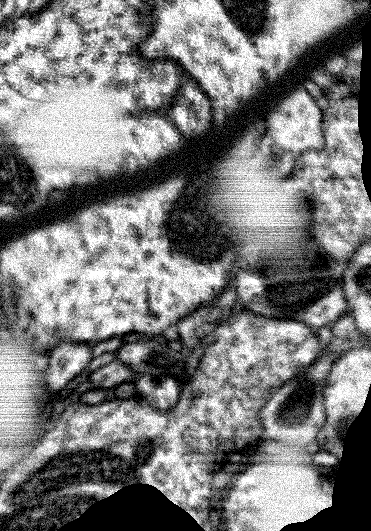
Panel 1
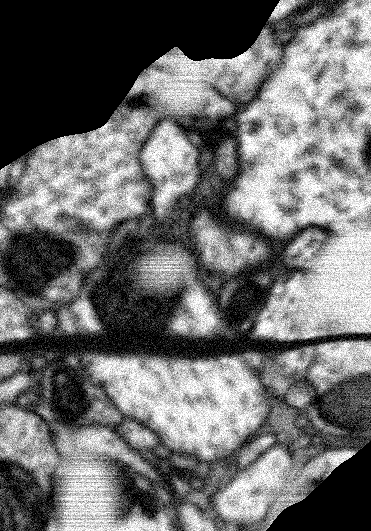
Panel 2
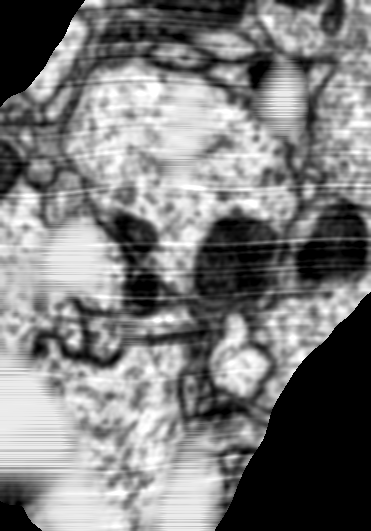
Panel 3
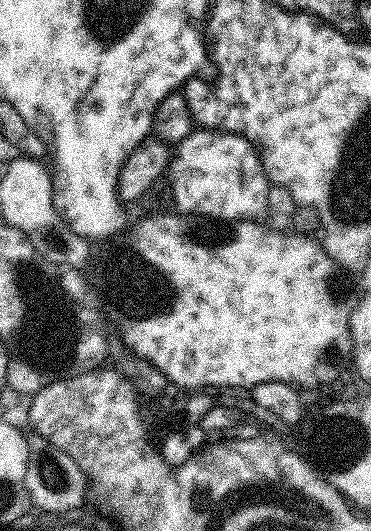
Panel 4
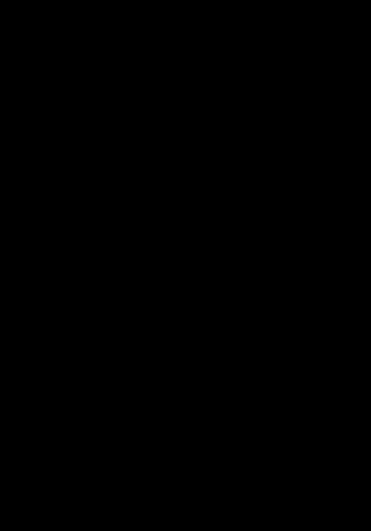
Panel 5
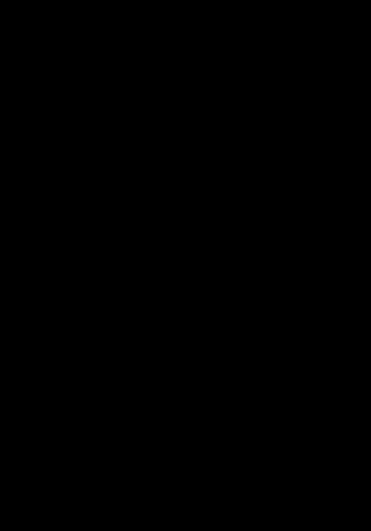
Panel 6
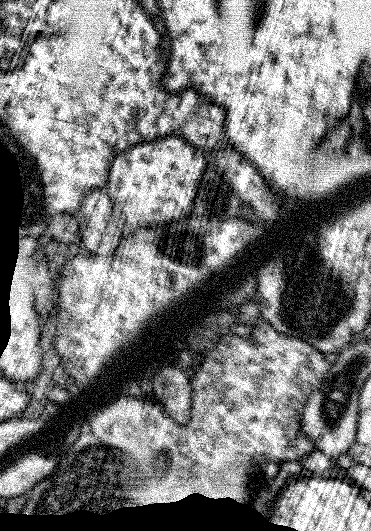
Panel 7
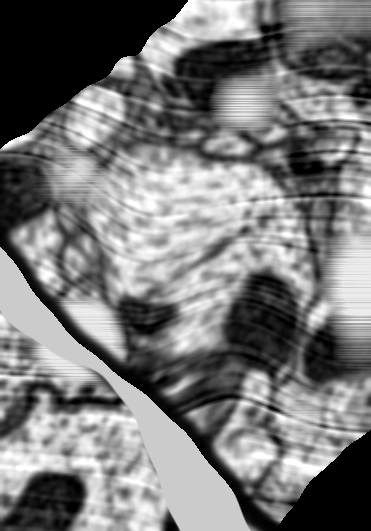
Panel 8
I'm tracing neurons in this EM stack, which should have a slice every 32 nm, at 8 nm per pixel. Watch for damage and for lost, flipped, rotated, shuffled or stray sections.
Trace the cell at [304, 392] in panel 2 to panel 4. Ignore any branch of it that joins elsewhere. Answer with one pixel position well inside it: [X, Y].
[306, 220]

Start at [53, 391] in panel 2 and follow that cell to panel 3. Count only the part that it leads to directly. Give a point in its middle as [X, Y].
[258, 78]

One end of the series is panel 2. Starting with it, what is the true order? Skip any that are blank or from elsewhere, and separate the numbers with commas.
2, 3, 7, 8, 1, 4

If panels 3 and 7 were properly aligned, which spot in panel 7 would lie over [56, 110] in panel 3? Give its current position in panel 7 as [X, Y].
[45, 286]

